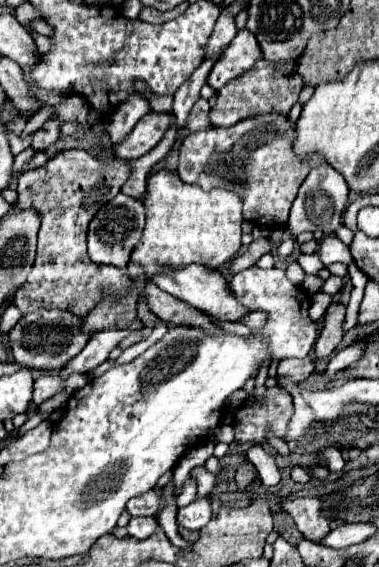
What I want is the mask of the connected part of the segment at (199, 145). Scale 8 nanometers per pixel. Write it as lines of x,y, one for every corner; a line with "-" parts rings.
270,112
254,118
244,118
242,122
236,122
230,128
208,128
194,132
184,138
182,148
180,148
180,178
190,184
198,184
204,190
210,190
214,186
226,188
234,194
240,196
244,202
244,218
250,222
256,222
256,226
286,226
288,222
288,212
290,206
298,194
300,184
308,176
308,172
326,160
322,154
312,154
308,158
298,158
294,154
294,132
296,126
290,122
286,114

